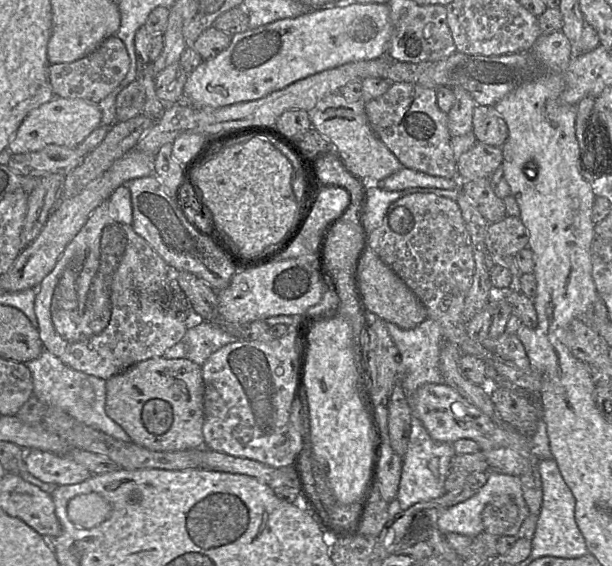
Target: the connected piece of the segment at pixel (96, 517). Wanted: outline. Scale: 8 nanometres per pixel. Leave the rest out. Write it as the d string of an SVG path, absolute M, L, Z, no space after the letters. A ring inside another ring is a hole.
M91 492L73 497L68 503L67 511L73 524L90 529L109 518L111 505L102 495Z

